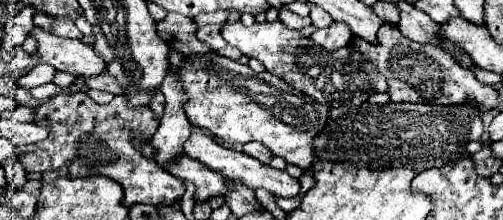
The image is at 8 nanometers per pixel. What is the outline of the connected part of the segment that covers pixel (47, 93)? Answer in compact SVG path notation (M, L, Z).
M51 82L49 84L33 88L30 90L30 92L32 96L35 97L36 99L46 99L49 98L50 96L57 95L60 92L66 92L67 90L70 90L72 86L73 84L65 88L60 88L59 86Z

